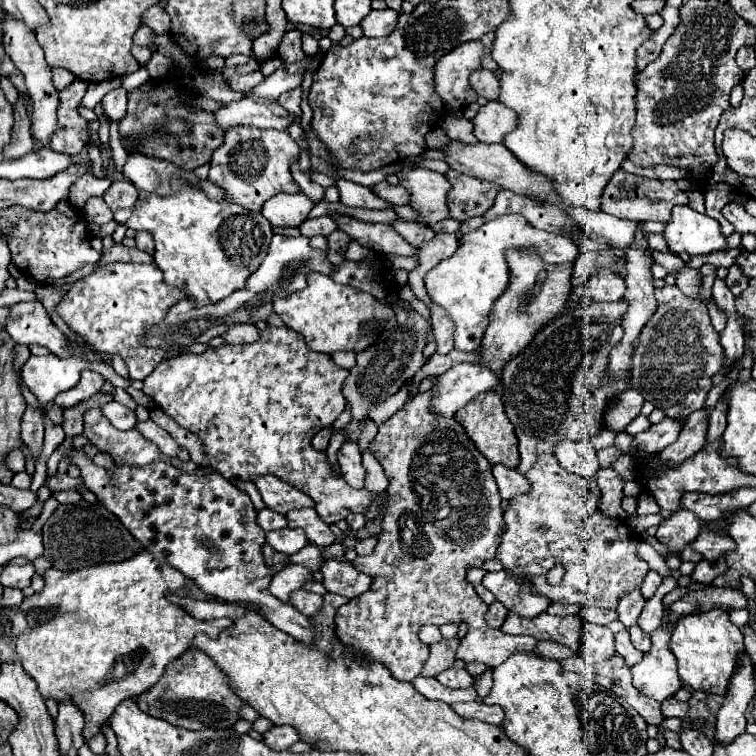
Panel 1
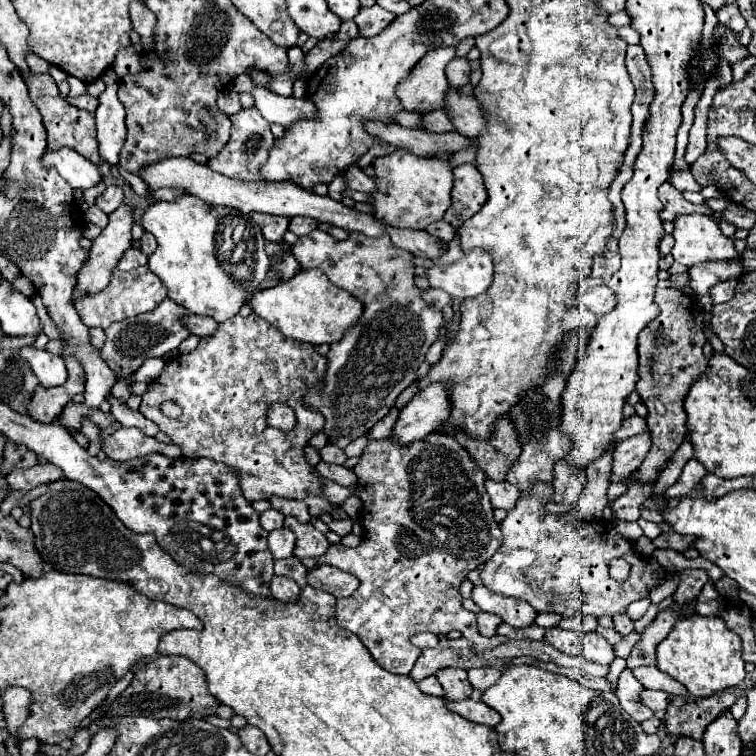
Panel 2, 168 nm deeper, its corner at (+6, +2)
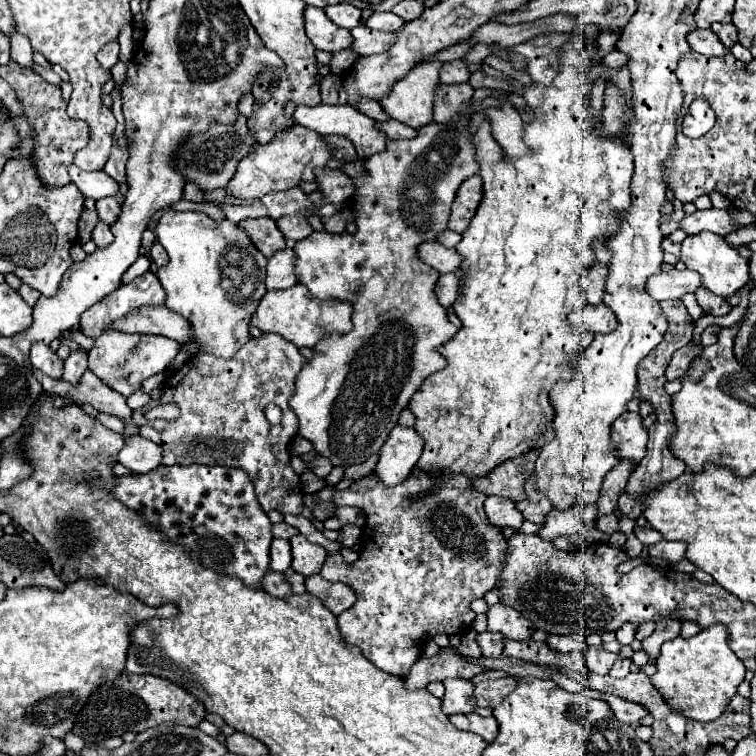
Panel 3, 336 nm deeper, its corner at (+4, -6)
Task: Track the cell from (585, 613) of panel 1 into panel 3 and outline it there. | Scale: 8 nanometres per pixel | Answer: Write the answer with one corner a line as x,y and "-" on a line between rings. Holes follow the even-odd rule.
549,635
547,645
559,653
571,653
571,651
585,653
587,649
583,635

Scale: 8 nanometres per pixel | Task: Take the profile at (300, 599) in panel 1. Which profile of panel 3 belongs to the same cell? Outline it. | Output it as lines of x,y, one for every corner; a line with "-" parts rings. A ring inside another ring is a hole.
271,569
267,571
267,575
261,581
261,589
265,589
273,597
287,597
291,593
291,585
285,581
283,573
275,573

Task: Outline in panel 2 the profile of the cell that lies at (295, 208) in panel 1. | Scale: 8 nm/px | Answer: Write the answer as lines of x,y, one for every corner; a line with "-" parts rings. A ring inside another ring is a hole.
251,213
253,221
257,221
257,225
261,225
261,231
263,231
263,237
267,241
283,241
283,235
287,231
287,225
289,225
289,217
277,217
277,215
265,215
265,213

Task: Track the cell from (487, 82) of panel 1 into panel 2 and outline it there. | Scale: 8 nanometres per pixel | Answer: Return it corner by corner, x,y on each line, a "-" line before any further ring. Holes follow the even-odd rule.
455,57
447,69
447,81
453,89
461,89
463,85
469,83
469,77
471,77
471,67
469,67
469,61
465,57

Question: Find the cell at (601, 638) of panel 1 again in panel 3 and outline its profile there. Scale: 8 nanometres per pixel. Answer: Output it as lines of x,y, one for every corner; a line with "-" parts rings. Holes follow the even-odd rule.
589,647
587,653
585,653
585,659
587,659
587,665
593,673
597,675
607,675
611,665
615,663
617,655
615,653
609,653
605,651
603,647

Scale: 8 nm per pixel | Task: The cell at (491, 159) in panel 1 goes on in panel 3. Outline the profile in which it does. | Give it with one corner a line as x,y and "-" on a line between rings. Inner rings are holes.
315,105
315,107
297,107
295,109
295,121
307,129
313,129
321,135
343,135
347,139
353,141
359,157
369,157
373,153
379,153
383,147
385,147
385,141
387,141
387,135
377,131
375,129
375,121
369,119
367,115
359,113
355,107
351,105

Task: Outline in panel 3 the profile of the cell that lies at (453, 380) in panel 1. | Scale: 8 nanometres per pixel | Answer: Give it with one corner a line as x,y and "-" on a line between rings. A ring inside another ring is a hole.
395,425
389,439
383,443
379,451
379,463
375,467
375,473
385,485
399,485
415,467
421,449
423,439
415,433
415,429

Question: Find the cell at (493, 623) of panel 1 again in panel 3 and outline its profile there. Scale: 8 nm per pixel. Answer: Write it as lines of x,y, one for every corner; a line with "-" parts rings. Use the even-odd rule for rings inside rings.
477,633
477,643
483,651
483,657
501,657
503,653
503,635
501,633

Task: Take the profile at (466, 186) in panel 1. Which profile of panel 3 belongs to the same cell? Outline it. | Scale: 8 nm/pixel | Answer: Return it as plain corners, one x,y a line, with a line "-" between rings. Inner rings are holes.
473,175
467,181
463,181
463,185
459,187
457,197
451,205
449,229
463,233
469,227
481,197
483,197
483,189
481,189
481,177
479,175

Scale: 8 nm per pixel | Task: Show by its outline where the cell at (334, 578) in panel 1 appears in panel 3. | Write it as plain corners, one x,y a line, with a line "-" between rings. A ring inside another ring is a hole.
311,575
305,579
305,587
309,593
313,593
317,599
321,599
321,603
333,613
333,615
341,615
343,611
351,609
357,601
355,593
351,593
351,589
343,583
331,583
327,579
323,579
321,575

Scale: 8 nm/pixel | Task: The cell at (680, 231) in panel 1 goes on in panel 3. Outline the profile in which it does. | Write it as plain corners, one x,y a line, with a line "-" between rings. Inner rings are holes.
697,233
689,235
681,243
681,261
687,269
701,275
701,285
707,287
711,293
727,299
735,295
747,281
749,281
749,265
747,259
743,259
723,237
715,233

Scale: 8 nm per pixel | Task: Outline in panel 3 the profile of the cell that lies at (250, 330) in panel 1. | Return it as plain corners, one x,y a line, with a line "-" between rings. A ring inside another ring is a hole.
143,305
143,309
135,309
135,313
129,313
123,317
123,321
115,321
111,329
119,329
125,333
151,333
151,335
163,335
169,339
175,339
179,343
191,341
191,325
185,317
177,315
175,311
153,305

